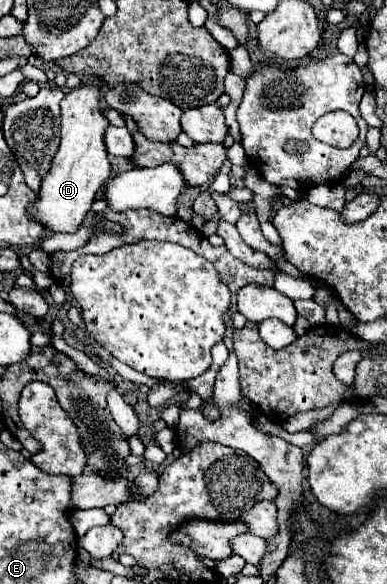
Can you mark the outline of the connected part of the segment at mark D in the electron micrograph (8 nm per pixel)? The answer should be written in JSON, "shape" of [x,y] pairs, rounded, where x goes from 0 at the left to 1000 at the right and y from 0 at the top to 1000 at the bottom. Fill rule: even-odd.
{"shape":[[[245,130],[214,147],[178,154],[178,161],[158,171],[158,247],[121,305],[106,312],[101,342],[75,356],[75,366],[111,387],[132,390],[137,401],[194,397],[220,366],[235,360],[245,332],[287,301],[287,281],[266,247],[266,226],[282,219],[282,209],[266,199],[261,144],[266,137]]]}

